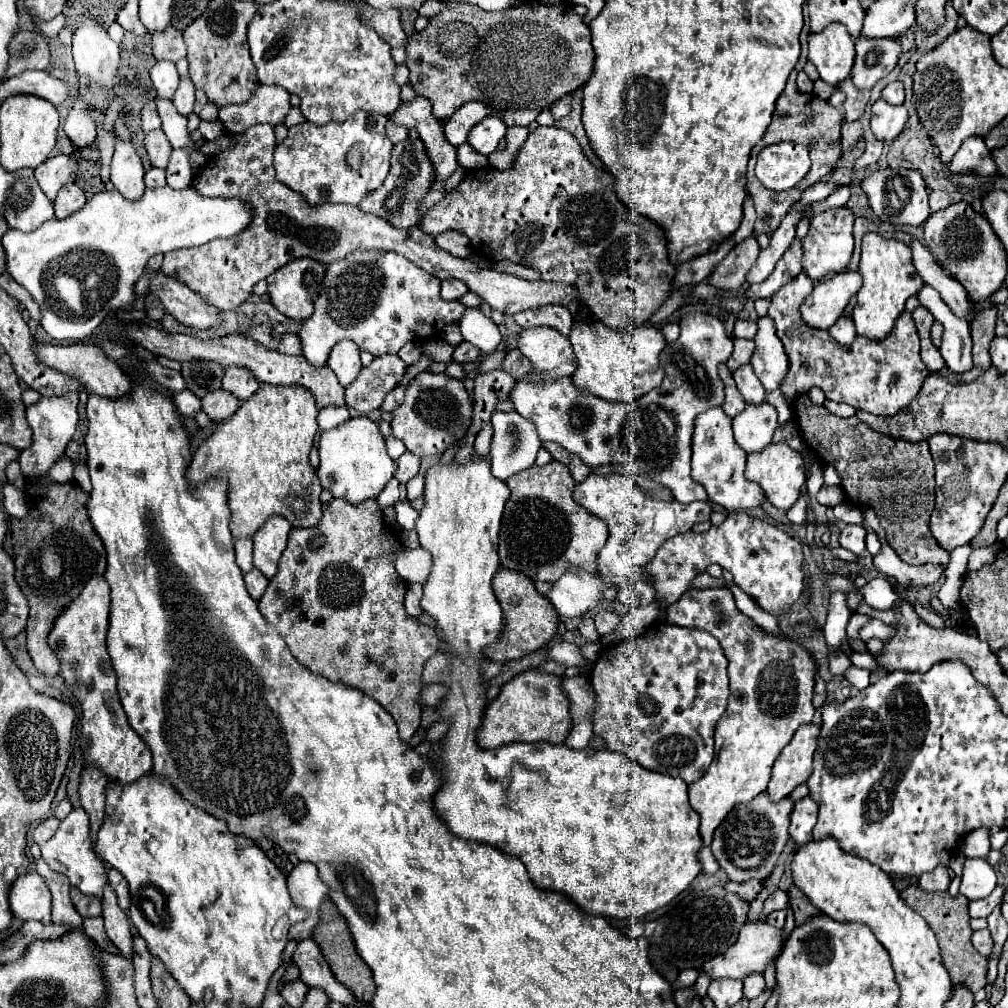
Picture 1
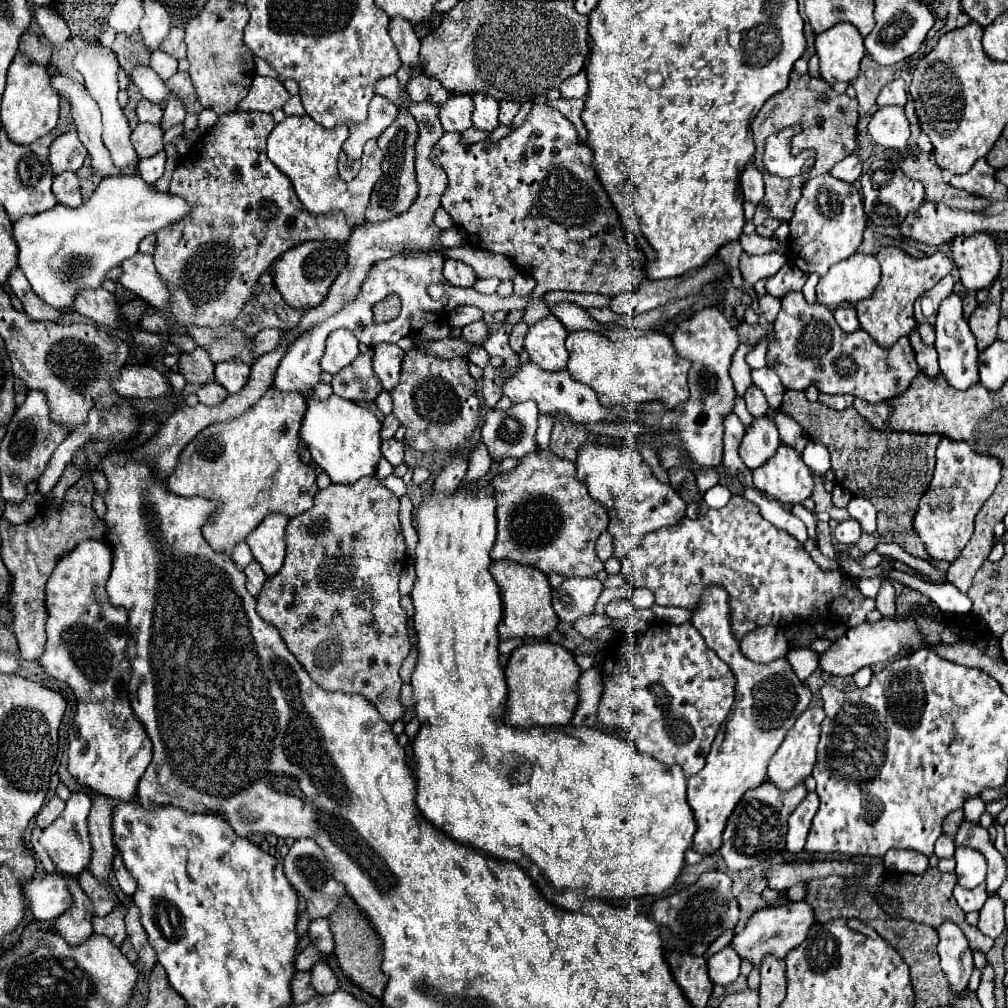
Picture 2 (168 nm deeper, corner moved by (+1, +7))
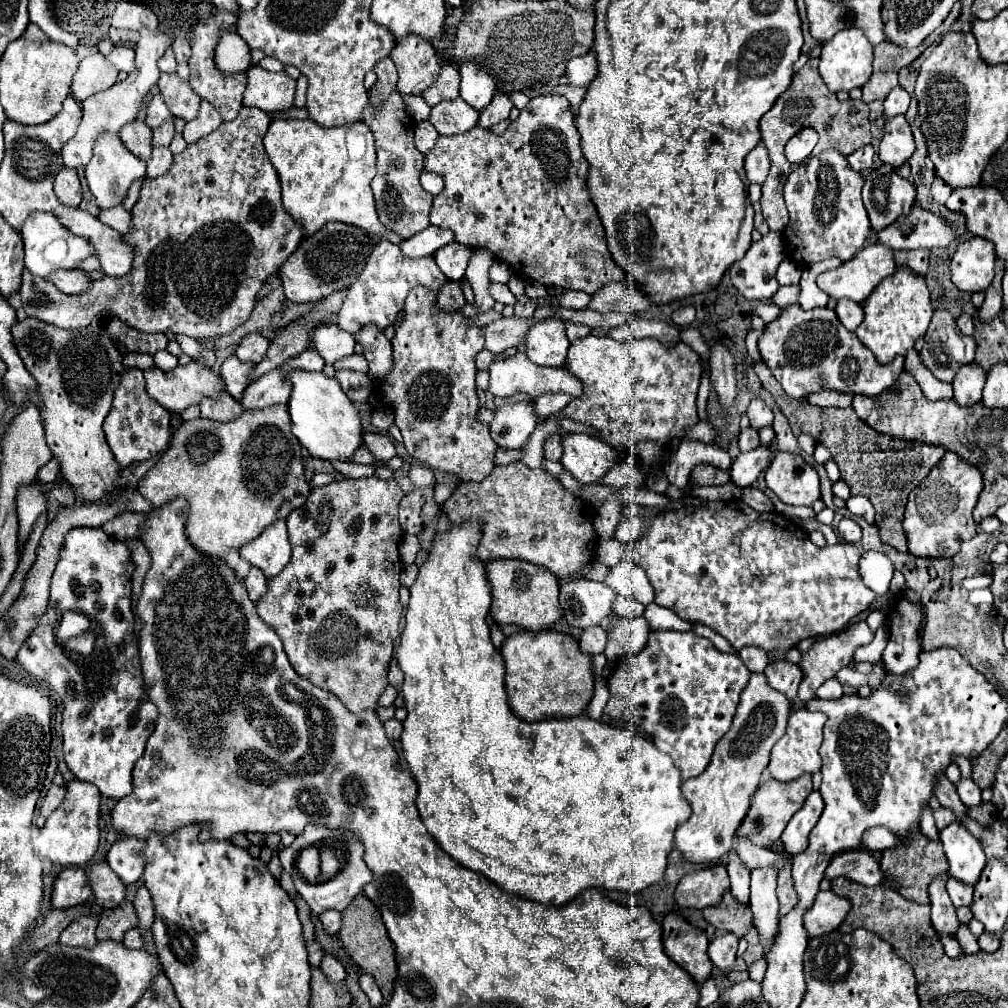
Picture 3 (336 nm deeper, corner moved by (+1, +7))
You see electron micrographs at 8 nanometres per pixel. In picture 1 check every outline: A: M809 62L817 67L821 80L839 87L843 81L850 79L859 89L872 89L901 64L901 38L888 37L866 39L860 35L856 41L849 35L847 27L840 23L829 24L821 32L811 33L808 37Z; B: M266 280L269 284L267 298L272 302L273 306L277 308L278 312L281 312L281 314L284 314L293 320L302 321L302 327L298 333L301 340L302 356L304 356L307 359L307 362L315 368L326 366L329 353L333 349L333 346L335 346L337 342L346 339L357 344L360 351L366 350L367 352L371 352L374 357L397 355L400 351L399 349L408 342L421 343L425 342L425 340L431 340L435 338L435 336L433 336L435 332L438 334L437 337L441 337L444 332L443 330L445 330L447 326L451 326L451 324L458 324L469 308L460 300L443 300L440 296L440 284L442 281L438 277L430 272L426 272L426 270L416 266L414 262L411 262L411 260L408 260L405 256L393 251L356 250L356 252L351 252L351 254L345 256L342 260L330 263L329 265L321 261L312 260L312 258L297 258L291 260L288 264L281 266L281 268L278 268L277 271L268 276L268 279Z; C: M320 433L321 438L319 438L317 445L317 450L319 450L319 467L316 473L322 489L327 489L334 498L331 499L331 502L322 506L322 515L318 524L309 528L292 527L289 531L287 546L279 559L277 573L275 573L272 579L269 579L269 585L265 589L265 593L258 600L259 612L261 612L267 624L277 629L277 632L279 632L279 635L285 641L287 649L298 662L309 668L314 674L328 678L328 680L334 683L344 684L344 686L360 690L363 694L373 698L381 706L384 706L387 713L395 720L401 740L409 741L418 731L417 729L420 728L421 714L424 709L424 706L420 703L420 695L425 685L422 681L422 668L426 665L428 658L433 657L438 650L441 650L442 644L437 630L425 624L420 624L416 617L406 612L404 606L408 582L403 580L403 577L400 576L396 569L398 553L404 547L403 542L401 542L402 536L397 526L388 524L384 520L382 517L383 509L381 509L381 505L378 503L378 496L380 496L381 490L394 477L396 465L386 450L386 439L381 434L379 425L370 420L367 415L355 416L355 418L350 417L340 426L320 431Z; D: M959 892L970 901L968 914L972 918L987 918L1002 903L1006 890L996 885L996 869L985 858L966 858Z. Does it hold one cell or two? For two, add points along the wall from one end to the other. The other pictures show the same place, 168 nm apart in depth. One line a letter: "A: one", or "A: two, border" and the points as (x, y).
A: two, border (856, 41), (854, 43), (855, 55), (850, 78)
B: two, border (328, 265), (322, 279), (319, 294), (313, 305), (313, 310), (302, 321)
C: two, border (334, 498), (345, 498), (353, 503), (363, 502), (367, 498), (377, 499)
D: two, border (996, 885), (988, 895), (970, 901)

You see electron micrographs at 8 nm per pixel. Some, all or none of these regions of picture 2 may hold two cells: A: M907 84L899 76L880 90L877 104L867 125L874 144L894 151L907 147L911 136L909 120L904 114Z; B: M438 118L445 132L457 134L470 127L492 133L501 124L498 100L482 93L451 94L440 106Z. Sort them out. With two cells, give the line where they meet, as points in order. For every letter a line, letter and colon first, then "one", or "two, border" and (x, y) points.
A: two, border (903, 106), (884, 105), (876, 107)
B: two, border (471, 94), (473, 110), (470, 119), (473, 126)

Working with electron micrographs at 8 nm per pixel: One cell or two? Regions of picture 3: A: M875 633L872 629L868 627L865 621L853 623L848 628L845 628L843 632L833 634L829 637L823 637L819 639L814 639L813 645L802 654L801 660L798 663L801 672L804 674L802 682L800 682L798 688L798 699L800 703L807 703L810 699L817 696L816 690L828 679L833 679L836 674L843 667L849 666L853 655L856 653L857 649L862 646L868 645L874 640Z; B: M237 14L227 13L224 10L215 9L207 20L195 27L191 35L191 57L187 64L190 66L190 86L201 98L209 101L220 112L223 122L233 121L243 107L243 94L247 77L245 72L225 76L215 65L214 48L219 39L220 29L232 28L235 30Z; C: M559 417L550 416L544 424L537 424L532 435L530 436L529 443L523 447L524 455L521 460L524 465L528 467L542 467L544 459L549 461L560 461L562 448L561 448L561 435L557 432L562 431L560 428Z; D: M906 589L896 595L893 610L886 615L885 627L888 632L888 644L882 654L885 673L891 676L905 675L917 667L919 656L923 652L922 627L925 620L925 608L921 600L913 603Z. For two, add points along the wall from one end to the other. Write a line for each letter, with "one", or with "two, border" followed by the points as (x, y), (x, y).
A: one
B: one
C: two, border (556, 434), (550, 434), (543, 441), (541, 451), (544, 458)
D: one

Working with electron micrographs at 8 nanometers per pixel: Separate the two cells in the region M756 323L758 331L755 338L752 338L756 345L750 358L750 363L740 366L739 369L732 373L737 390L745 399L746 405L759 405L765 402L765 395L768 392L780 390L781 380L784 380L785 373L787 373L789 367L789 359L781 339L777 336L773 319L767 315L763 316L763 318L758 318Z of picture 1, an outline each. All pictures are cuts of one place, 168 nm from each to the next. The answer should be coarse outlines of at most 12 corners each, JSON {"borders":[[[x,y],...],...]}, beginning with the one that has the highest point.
{"borders":[[[758,318],[750,364],[767,393],[789,367],[773,319]],[[750,363],[732,373],[746,405],[765,402],[768,393]]]}

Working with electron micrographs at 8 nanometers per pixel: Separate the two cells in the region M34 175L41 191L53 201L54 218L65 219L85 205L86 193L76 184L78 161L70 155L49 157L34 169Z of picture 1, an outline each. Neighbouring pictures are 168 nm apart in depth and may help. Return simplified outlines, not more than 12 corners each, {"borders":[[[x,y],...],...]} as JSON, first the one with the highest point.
{"borders":[[[57,154],[37,166],[41,191],[54,201],[76,183],[78,161]],[[76,183],[60,188],[53,201],[54,218],[81,210],[86,193]]]}

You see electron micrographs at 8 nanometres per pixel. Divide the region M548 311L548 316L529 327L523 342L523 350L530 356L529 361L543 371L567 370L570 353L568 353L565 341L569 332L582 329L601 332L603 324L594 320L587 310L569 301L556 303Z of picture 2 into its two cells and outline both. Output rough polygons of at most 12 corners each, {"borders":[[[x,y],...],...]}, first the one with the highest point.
{"borders":[[[556,303],[548,311],[569,332],[582,329],[601,332],[594,320],[576,303]],[[549,313],[529,327],[523,350],[543,371],[567,370],[569,331]]]}

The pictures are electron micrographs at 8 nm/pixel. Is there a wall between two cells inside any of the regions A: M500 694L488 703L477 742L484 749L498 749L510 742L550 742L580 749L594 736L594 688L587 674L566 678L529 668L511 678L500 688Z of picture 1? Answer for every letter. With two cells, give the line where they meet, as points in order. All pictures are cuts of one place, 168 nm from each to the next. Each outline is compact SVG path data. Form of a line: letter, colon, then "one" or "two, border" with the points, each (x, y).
A: two, border (563, 676), (561, 686), (568, 697), (569, 712), (572, 719), (572, 727), (564, 743)

